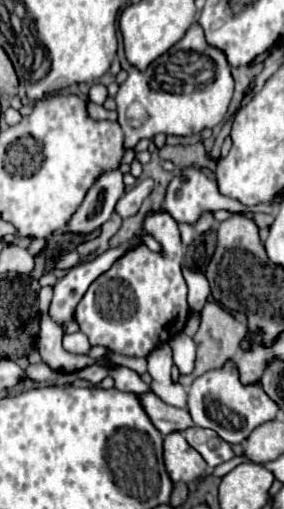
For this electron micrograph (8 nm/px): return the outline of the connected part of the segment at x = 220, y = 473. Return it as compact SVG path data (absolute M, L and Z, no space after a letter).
M245 455L234 456L231 460L216 466L213 470L213 474L217 473L217 476L219 478L222 478L227 473L229 473L229 471L234 469L237 465L245 461L249 461L249 459L245 457Z

